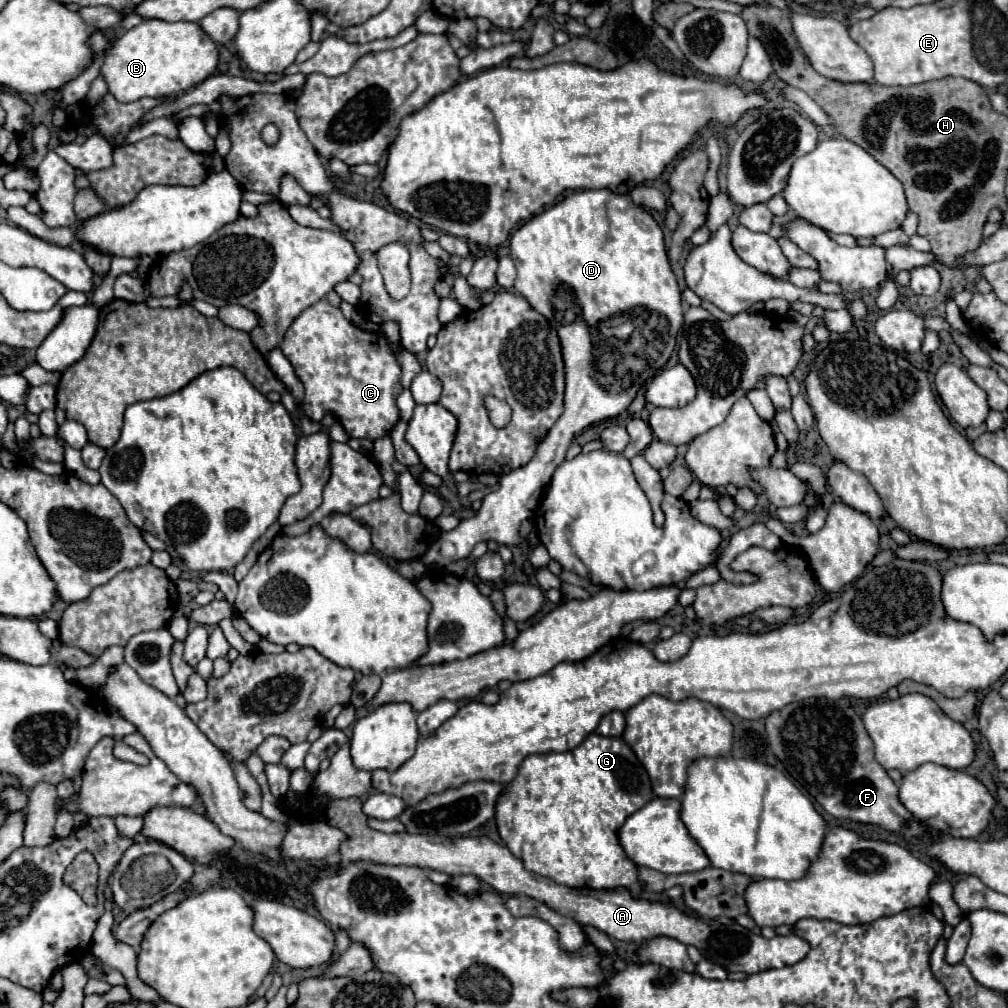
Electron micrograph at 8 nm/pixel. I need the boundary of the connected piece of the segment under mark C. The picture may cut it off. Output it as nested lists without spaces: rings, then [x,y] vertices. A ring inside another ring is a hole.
[[[318,301],[294,319],[280,349],[306,389],[302,407],[312,421],[320,421],[326,411],[334,411],[350,437],[370,441],[390,433],[398,423],[396,397],[402,393],[400,365],[382,333],[362,331],[338,307]]]

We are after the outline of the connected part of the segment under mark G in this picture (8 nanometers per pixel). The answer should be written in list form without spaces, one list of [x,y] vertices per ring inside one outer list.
[[[590,733],[572,751],[526,757],[518,767],[516,777],[504,785],[504,791],[496,801],[496,825],[506,847],[522,859],[528,871],[550,877],[568,887],[628,887],[630,891],[636,891],[640,887],[636,865],[624,855],[616,831],[628,815],[638,811],[652,797],[650,779],[634,751],[622,739]]]

